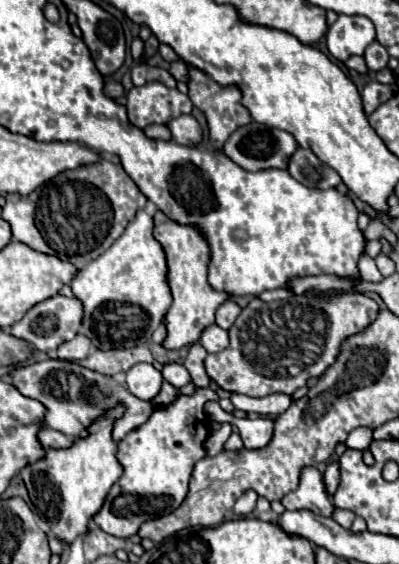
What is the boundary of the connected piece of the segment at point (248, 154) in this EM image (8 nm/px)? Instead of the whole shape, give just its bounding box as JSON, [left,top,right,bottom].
[224,123,298,171]

